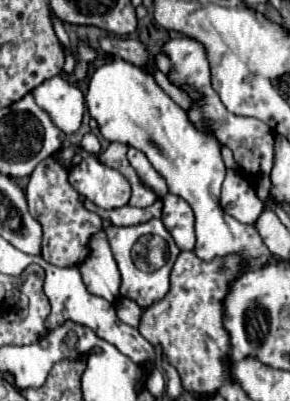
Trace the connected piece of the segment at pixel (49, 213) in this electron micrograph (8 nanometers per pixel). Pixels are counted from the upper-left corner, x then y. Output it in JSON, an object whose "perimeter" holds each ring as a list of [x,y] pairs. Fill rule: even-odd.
{"perimeter":[[[53,156],[37,164],[27,184],[27,202],[31,216],[43,226],[43,258],[55,266],[77,266],[87,254],[89,236],[103,228],[103,220],[85,210],[81,196],[67,180],[67,168]]]}

